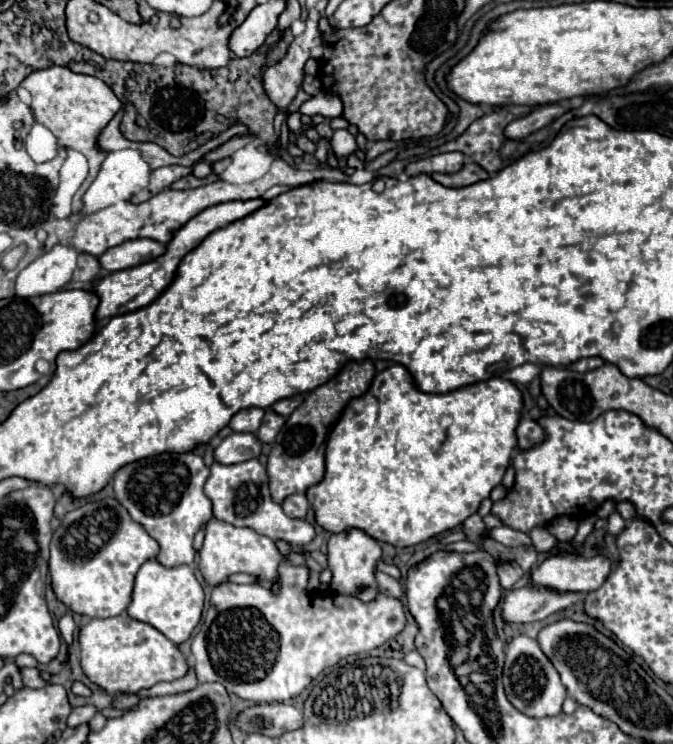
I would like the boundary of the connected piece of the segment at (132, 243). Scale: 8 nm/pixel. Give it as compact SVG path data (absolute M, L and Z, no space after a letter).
M138 238L138 240L128 240L122 242L114 248L108 248L100 258L100 266L108 272L118 272L124 268L138 266L142 262L148 262L164 252L164 244L156 244L154 240L148 238Z

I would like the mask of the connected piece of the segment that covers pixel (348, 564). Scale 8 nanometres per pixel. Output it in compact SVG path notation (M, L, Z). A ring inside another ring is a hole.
M346 530L342 534L332 534L328 540L328 568L332 572L330 588L336 594L354 596L362 602L372 602L378 596L376 582L376 564L382 558L380 544L364 534L362 530Z

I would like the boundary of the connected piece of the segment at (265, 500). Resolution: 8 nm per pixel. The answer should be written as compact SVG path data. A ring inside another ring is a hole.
M246 460L240 464L232 464L232 466L214 462L210 468L210 476L206 480L204 492L212 502L214 518L218 518L222 522L228 522L232 526L252 528L258 534L264 534L272 540L278 540L278 538L288 540L290 544L294 544L298 548L302 548L304 544L308 544L314 538L312 524L308 524L304 520L296 520L296 518L288 518L282 512L282 506L270 496L268 474L266 474L266 468L258 460Z

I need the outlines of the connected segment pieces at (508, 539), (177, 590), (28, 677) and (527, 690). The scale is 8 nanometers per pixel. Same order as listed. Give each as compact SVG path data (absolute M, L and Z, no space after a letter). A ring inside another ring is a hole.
M500 526L500 528L492 528L488 532L490 538L494 538L496 542L504 544L504 546L532 546L532 540L526 532L508 528L508 526Z
M148 560L136 574L132 602L128 606L128 616L140 622L146 622L160 630L170 642L182 644L190 638L196 624L200 622L204 608L204 590L194 576L190 566L164 568L156 560Z
M30 668L30 670L22 670L22 680L24 680L24 684L26 684L28 688L44 688L44 686L48 684L46 680L42 680L40 672L34 670L34 668Z
M516 636L506 646L506 664L504 664L504 690L510 704L526 716L544 718L556 716L562 712L562 702L566 698L566 688L560 684L560 676L552 662L546 658L536 640L528 636Z

